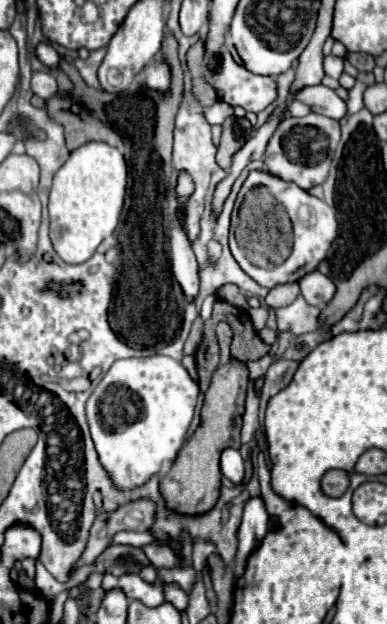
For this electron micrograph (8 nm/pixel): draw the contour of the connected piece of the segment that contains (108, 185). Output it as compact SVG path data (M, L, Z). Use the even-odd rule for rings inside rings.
M92 141L70 153L68 161L54 177L50 191L50 239L66 263L84 263L96 247L114 233L128 183L128 167L122 153L104 141Z

